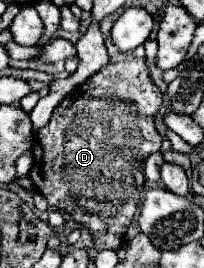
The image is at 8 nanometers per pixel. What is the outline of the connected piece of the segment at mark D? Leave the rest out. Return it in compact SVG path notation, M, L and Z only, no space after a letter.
M106 40L106 50L110 56L108 64L82 86L74 88L54 108L50 122L34 134L32 156L38 158L38 164L30 170L30 180L52 208L70 214L74 222L88 228L96 250L118 250L144 192L144 160L162 146L162 136L154 128L154 116L162 108L162 94L150 80L144 46L132 52L120 52L112 40Z

